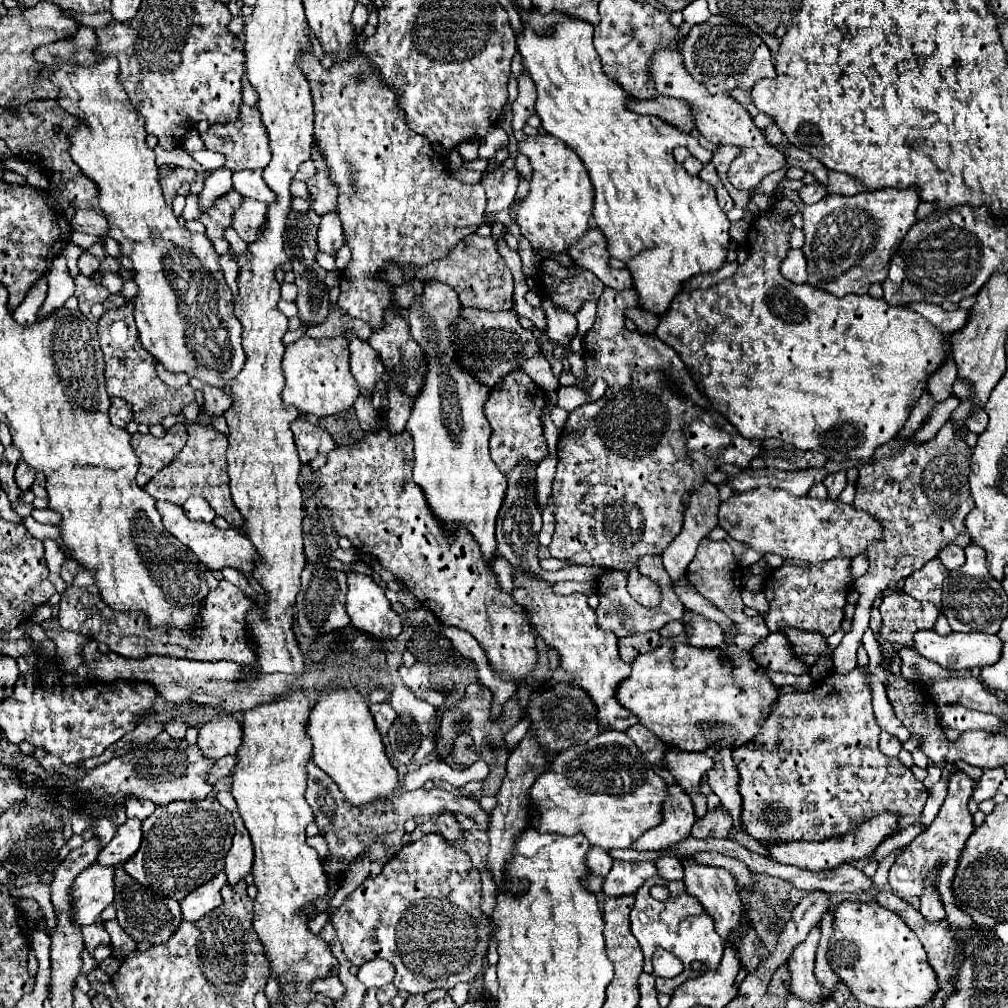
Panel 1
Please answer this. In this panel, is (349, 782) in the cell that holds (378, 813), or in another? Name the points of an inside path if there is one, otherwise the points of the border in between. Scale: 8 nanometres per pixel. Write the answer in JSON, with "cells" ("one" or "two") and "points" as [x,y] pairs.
{"cells":"two","points":[[311,759],[334,780],[339,786],[339,791],[342,791],[346,800],[354,804],[354,806],[361,807],[364,804],[384,801]]}

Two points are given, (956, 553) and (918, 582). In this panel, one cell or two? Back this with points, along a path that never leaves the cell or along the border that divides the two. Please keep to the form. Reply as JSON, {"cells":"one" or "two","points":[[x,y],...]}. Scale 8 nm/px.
{"cells":"two","points":[[939,557],[939,559],[942,561],[942,564],[946,566],[946,568],[948,568],[949,571],[952,572]]}

